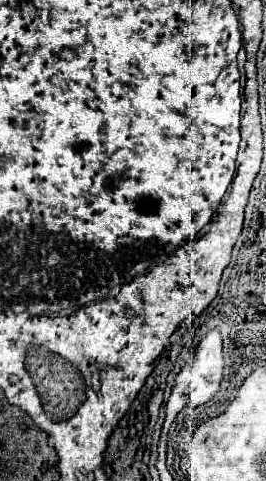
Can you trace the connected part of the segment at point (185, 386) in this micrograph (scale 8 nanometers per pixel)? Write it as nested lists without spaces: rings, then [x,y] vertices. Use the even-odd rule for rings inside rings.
[[[209,328],[207,334],[197,344],[193,360],[185,362],[181,372],[175,376],[175,386],[173,386],[173,392],[171,392],[169,400],[167,400],[167,416],[165,416],[165,424],[163,426],[169,426],[169,418],[177,418],[181,408],[185,408],[185,406],[195,408],[199,404],[205,404],[209,398],[213,398],[213,394],[219,390],[221,378],[223,378],[221,332],[219,332],[219,328]]]

